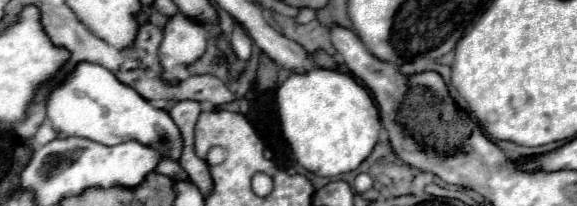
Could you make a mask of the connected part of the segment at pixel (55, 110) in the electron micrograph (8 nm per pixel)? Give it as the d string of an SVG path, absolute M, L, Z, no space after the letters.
M78 64L76 70L66 76L64 84L52 90L46 108L48 122L60 132L60 138L82 136L106 146L114 146L126 140L138 140L140 144L158 150L162 158L176 162L180 160L184 150L182 132L174 124L170 114L154 108L138 92L118 82L118 78L110 70L98 64Z

